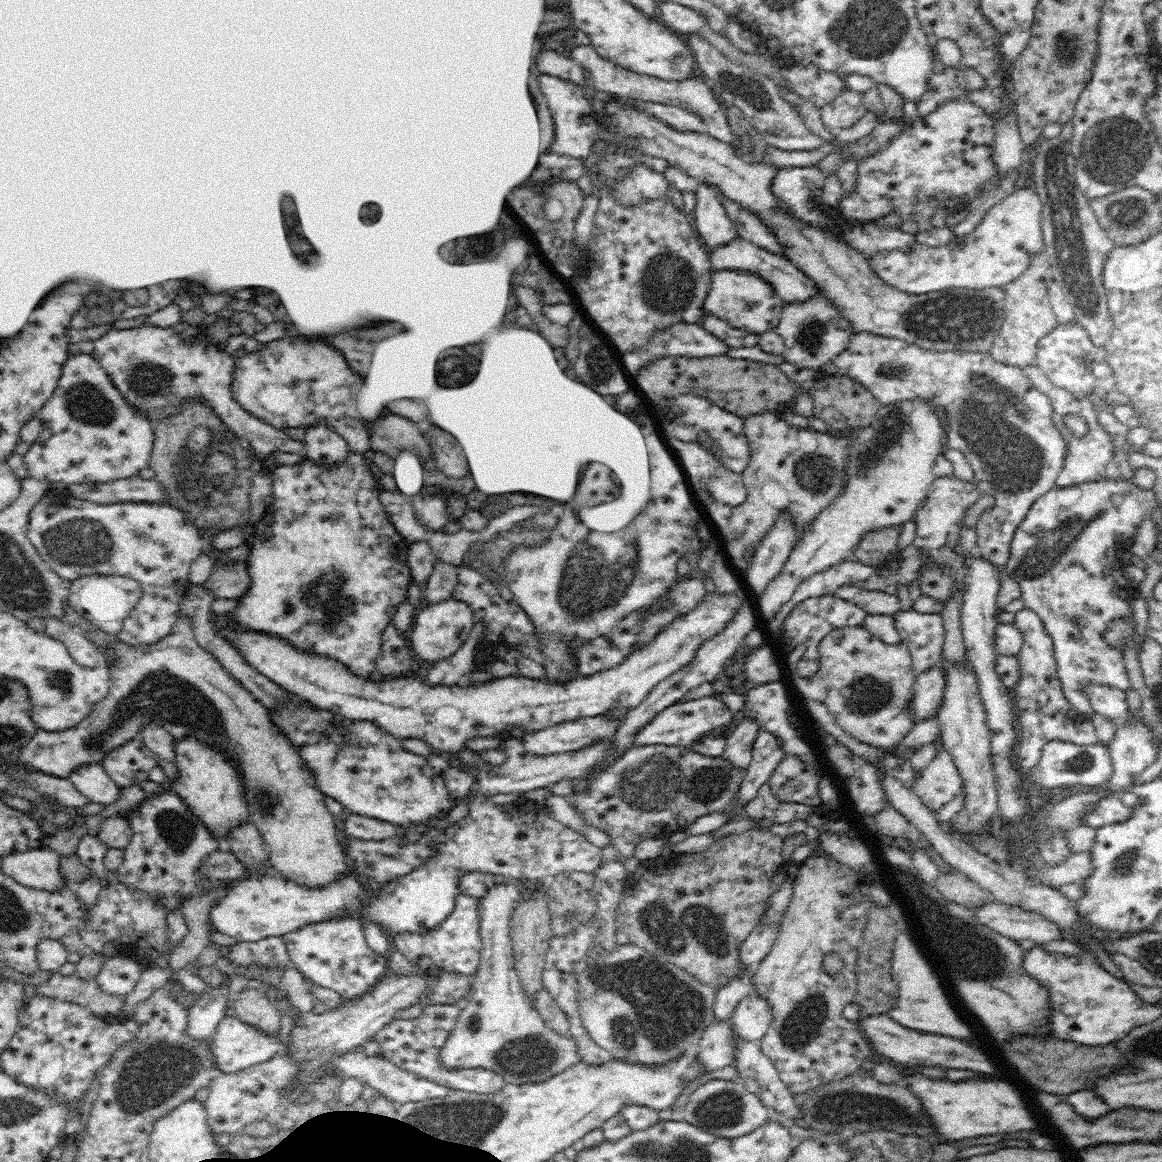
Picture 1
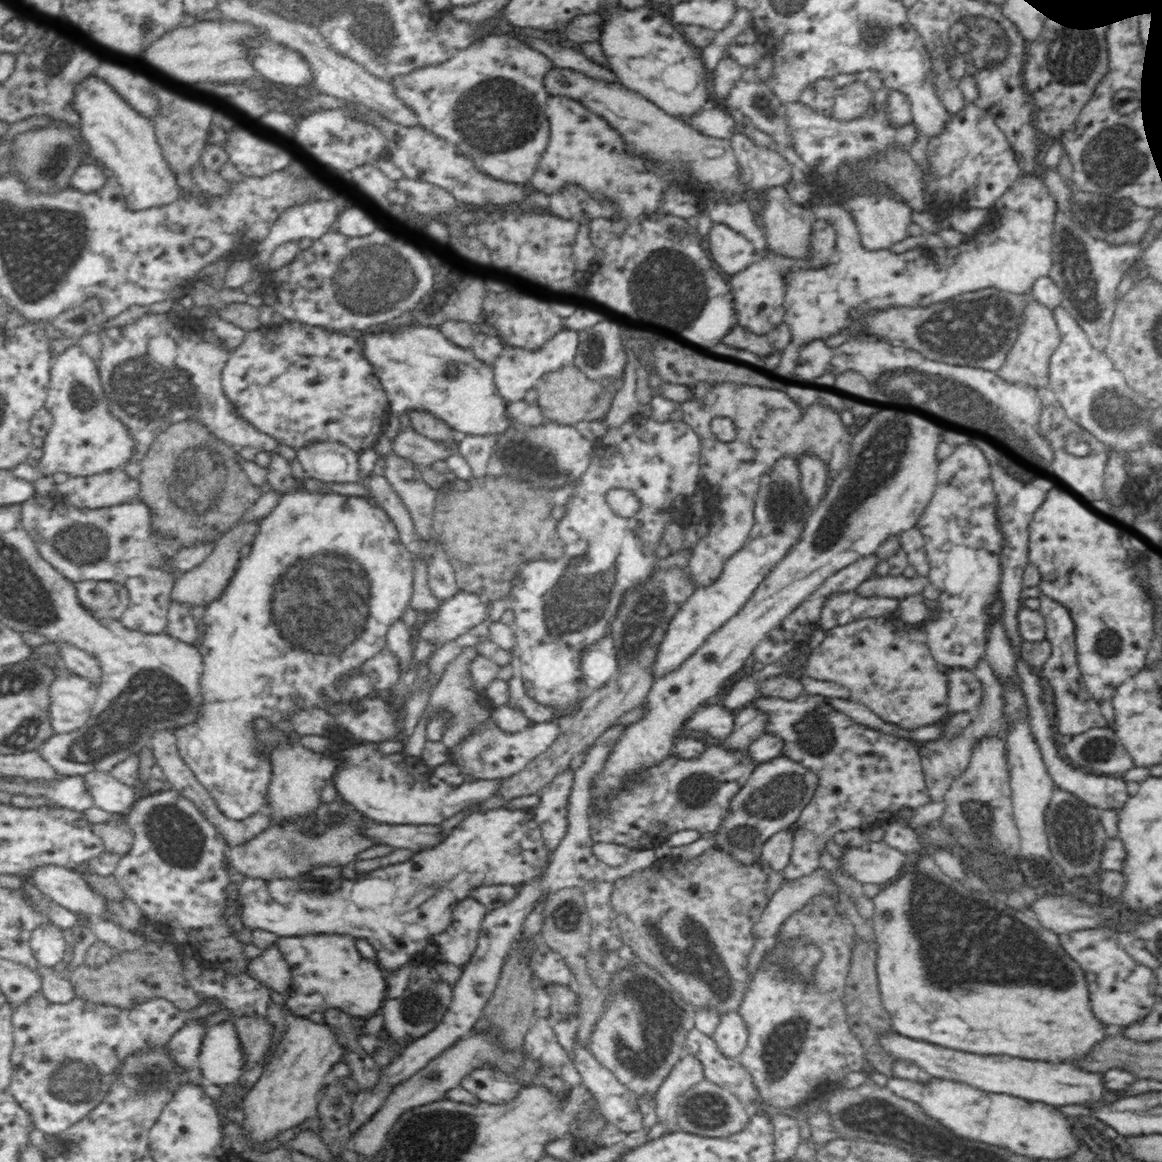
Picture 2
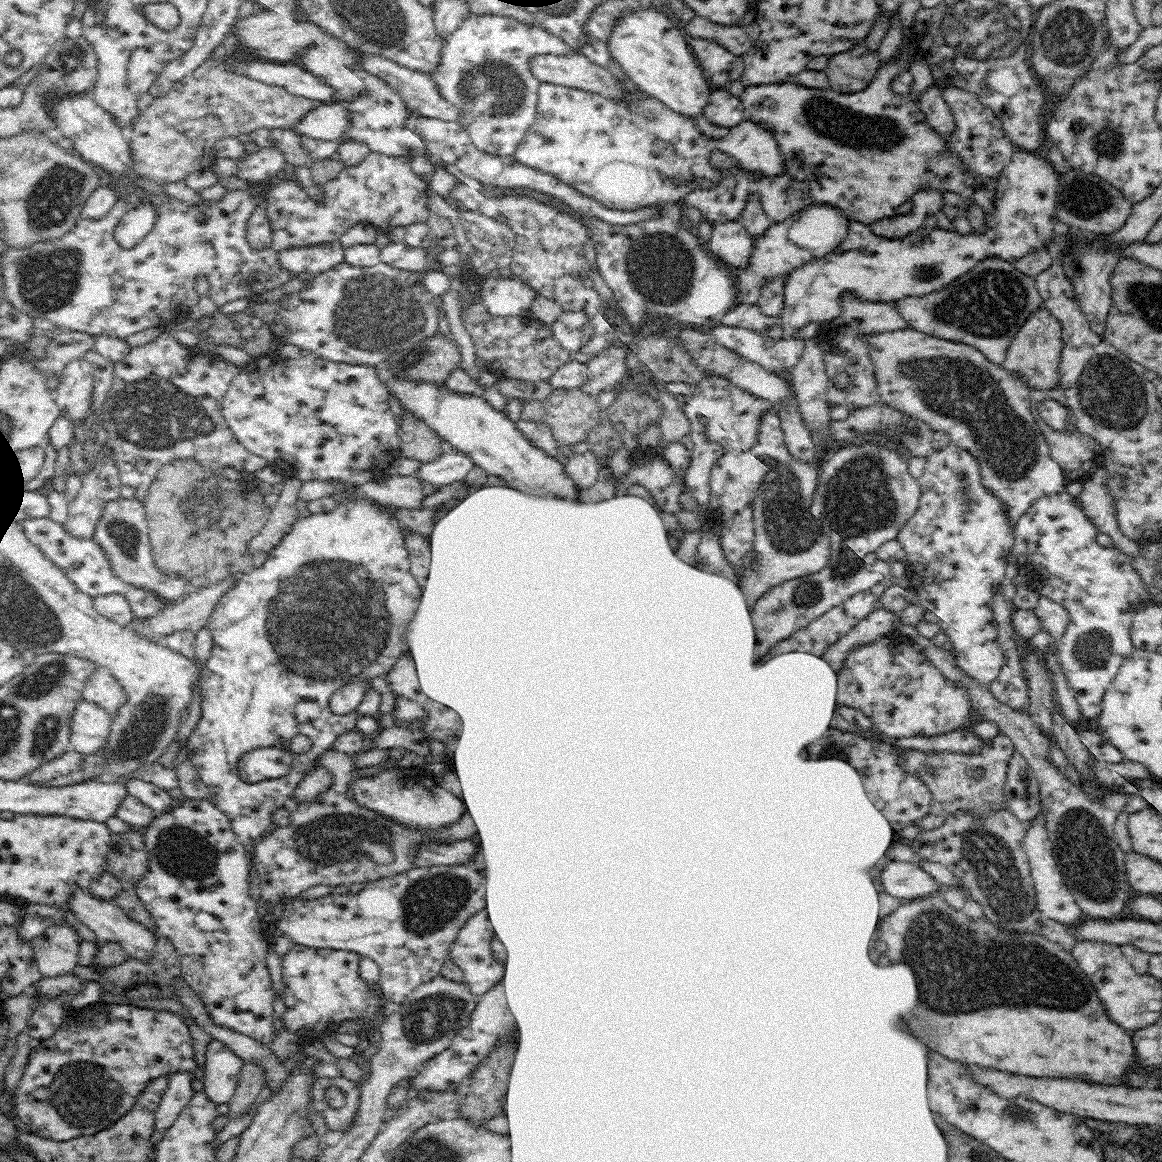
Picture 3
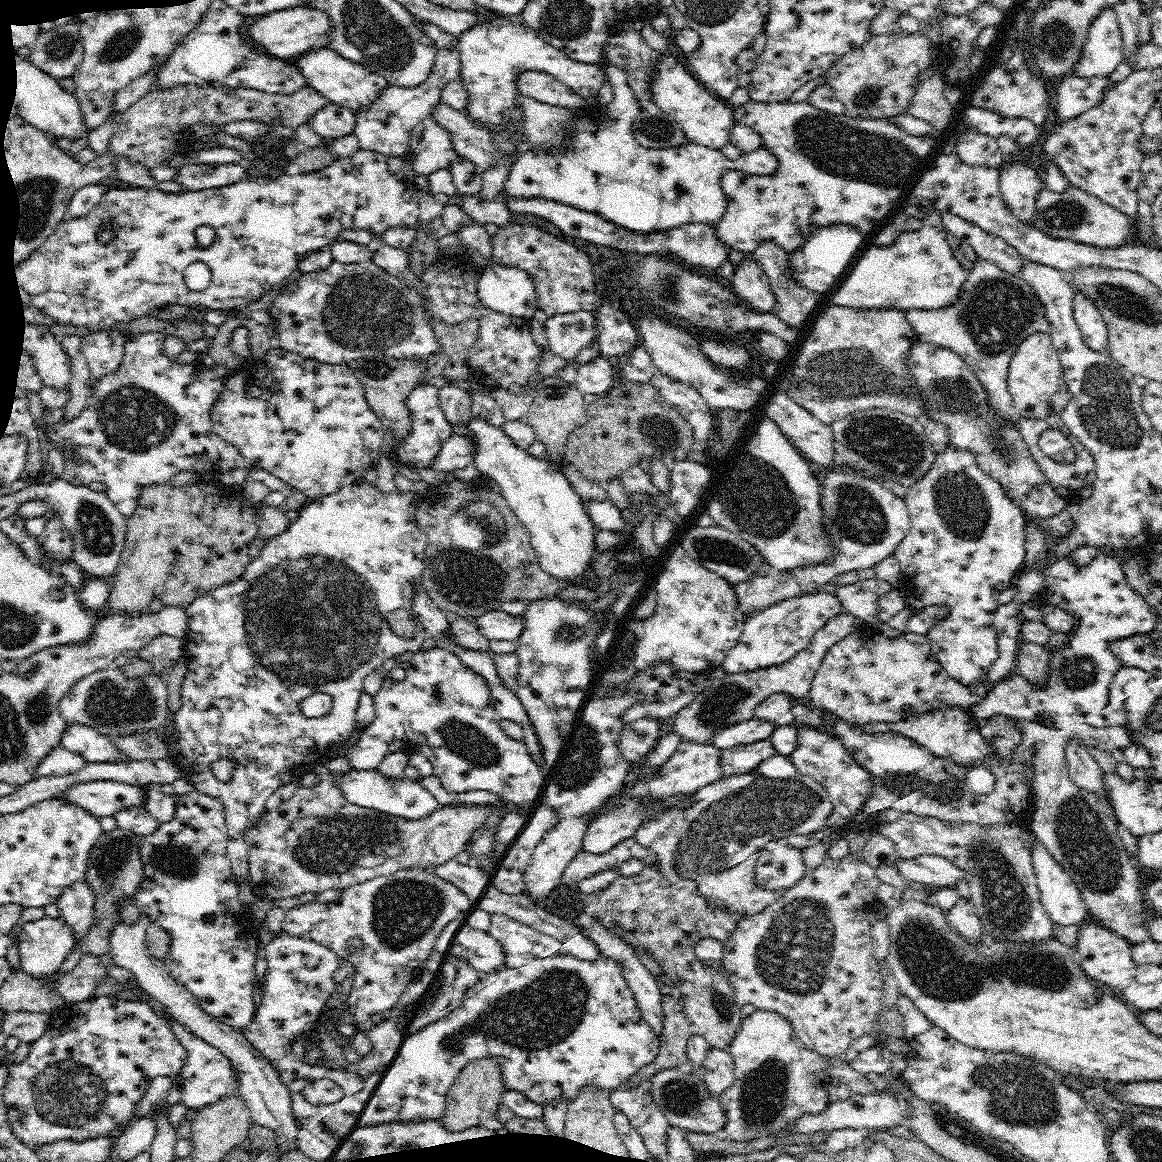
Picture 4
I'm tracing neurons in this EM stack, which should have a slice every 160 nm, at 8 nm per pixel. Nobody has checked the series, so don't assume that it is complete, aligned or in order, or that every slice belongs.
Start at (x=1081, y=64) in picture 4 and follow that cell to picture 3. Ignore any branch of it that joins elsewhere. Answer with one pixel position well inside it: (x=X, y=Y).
(x=1123, y=29)

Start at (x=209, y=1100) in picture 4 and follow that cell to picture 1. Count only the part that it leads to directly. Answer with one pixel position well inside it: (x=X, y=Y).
(x=236, y=1047)

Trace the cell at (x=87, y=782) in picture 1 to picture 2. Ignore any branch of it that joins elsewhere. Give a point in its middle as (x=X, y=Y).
(x=109, y=794)

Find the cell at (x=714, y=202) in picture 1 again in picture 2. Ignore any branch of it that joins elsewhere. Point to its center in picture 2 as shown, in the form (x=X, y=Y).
(x=732, y=253)

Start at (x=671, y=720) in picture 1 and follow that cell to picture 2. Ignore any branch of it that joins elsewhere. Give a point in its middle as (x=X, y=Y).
(x=713, y=717)

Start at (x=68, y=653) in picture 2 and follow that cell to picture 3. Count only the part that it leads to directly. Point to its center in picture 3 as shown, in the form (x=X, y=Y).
(x=103, y=689)

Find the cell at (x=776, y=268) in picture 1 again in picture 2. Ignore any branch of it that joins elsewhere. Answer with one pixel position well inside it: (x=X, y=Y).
(x=1015, y=247)

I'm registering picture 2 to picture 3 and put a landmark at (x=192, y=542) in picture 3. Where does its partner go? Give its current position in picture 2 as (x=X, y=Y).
(x=183, y=527)

